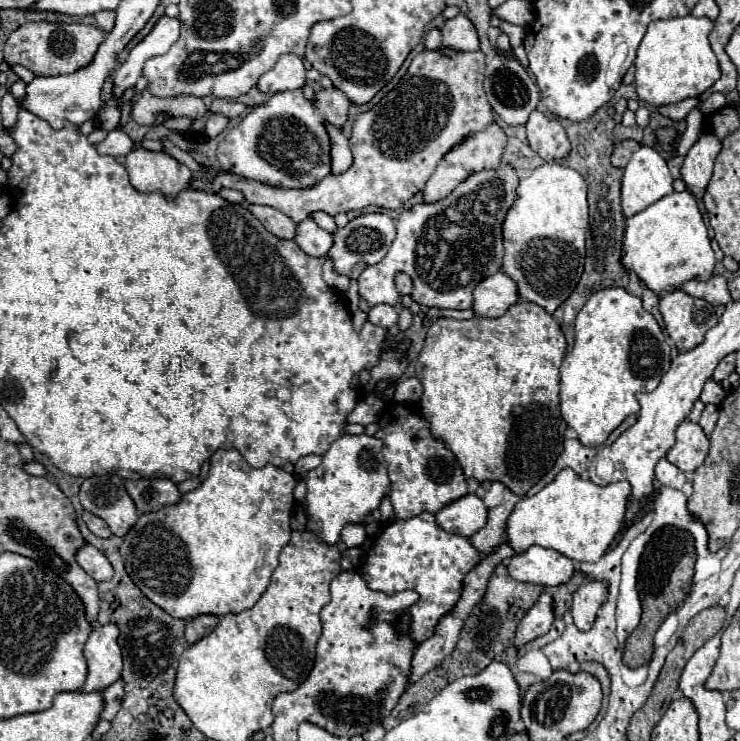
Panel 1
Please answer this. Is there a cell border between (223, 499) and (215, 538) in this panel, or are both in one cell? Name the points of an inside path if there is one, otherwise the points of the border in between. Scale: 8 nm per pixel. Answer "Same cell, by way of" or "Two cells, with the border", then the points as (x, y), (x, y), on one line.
Same cell, by way of (227, 519)

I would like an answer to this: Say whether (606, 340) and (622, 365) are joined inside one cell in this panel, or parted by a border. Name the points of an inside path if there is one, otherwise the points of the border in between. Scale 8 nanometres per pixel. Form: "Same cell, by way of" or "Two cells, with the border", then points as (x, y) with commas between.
Same cell, by way of (610, 356)

